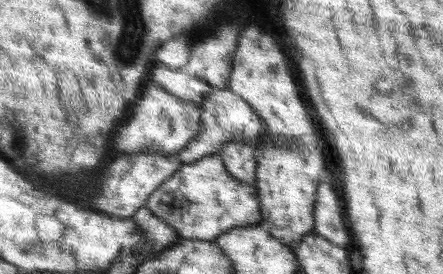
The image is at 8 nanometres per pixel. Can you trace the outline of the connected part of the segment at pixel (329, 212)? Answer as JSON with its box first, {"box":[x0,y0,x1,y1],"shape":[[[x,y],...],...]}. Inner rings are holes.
{"box":[314,182,350,245],"shape":[[[319,182],[316,197],[314,232],[336,245],[346,245],[350,237],[342,217],[344,207],[338,195],[328,183]]]}

